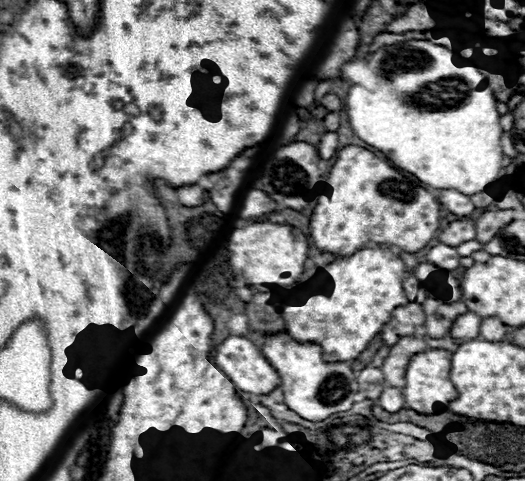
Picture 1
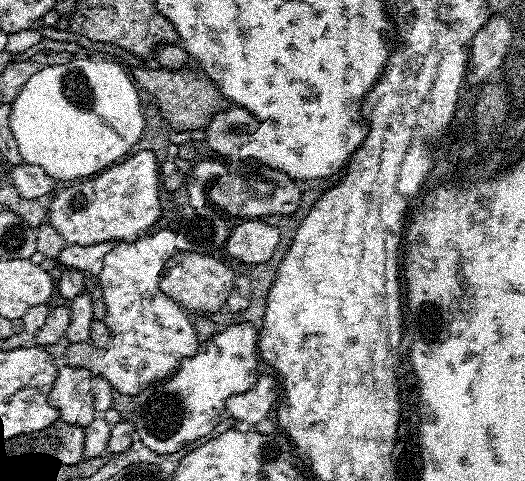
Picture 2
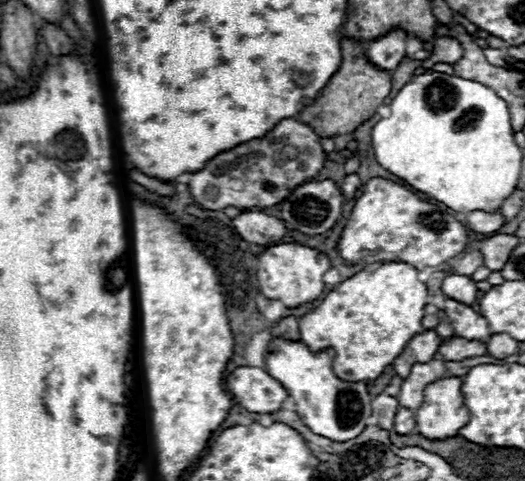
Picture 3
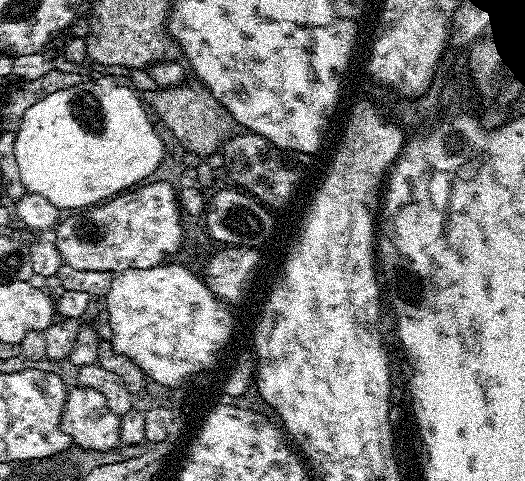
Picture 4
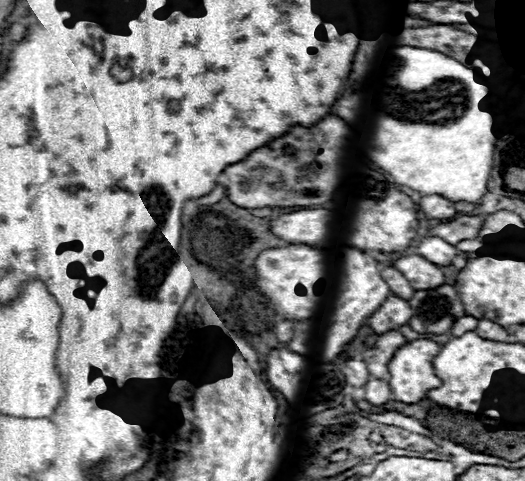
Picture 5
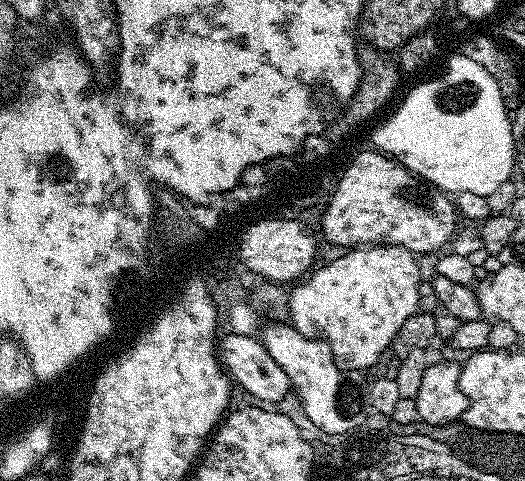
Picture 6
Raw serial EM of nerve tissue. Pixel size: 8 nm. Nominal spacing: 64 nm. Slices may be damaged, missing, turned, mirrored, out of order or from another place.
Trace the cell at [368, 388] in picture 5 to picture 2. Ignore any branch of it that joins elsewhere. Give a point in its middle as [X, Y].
[96, 434]

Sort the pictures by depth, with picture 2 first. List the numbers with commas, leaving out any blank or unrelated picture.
2, 4, 3, 6, 1, 5

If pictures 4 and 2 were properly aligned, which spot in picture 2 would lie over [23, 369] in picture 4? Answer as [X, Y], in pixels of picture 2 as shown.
[19, 345]

